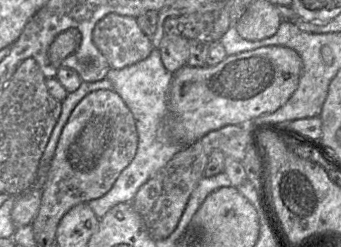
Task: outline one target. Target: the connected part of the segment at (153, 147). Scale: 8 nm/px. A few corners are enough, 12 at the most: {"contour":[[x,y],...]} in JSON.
{"contour":[[159,48],[106,78],[135,120],[135,157],[88,202],[99,219],[185,147],[170,131]]}

